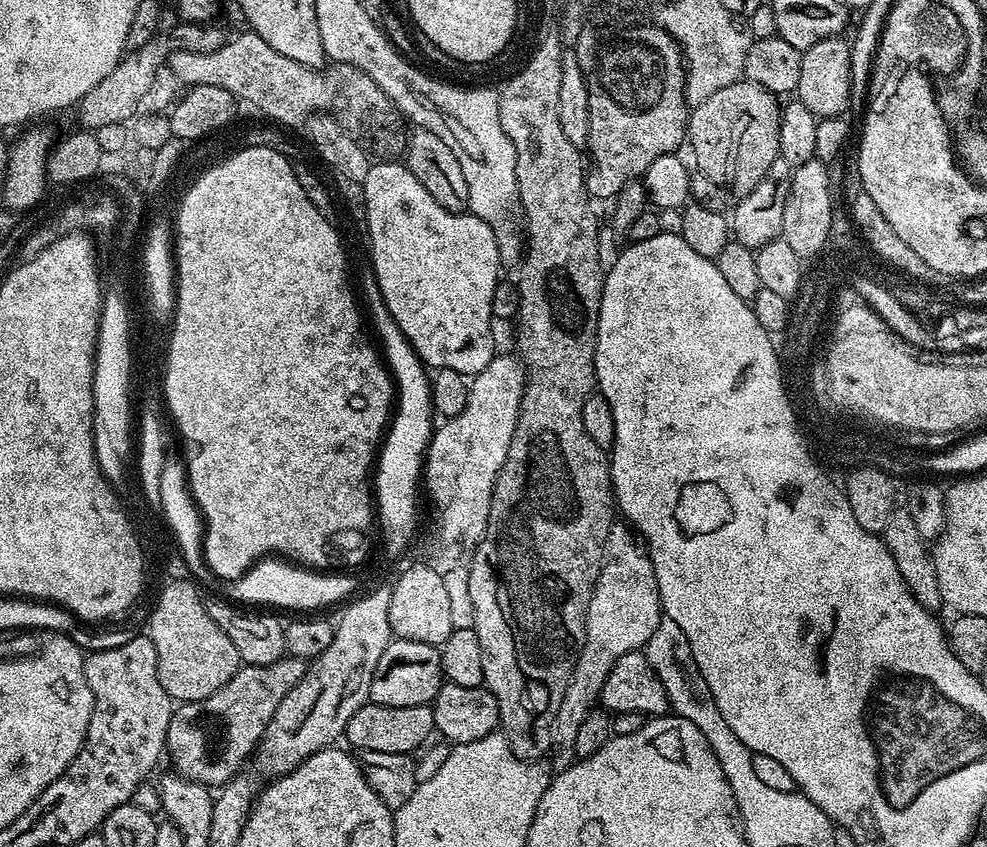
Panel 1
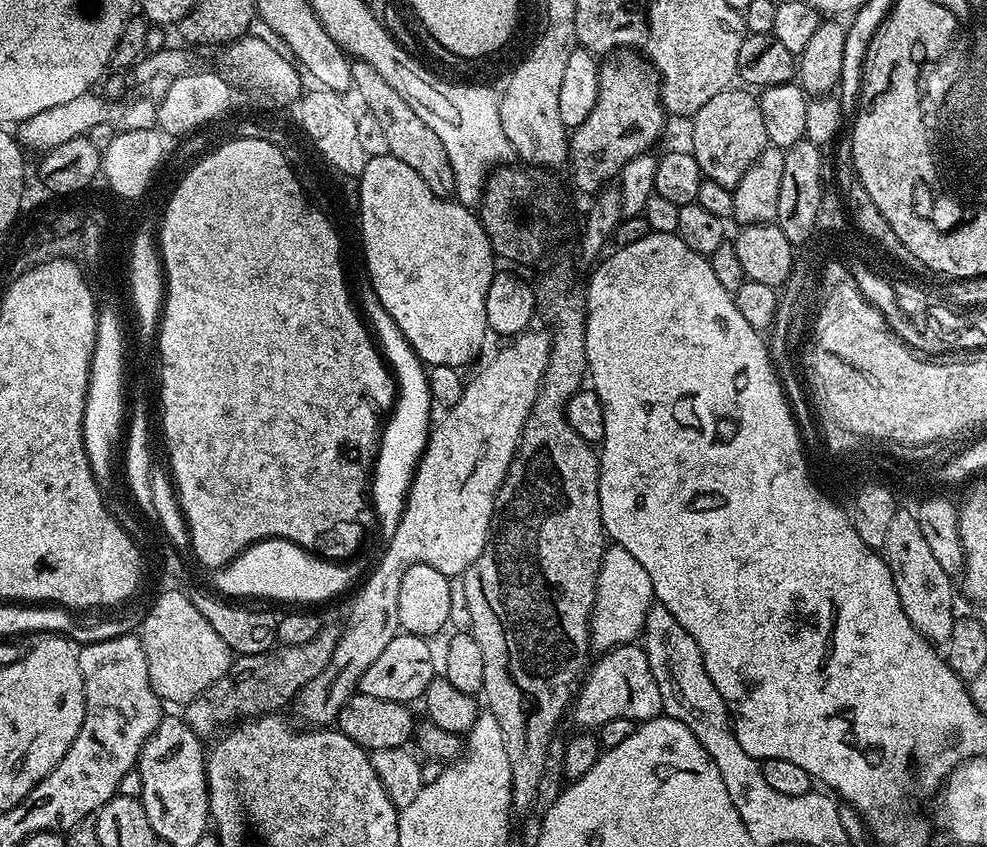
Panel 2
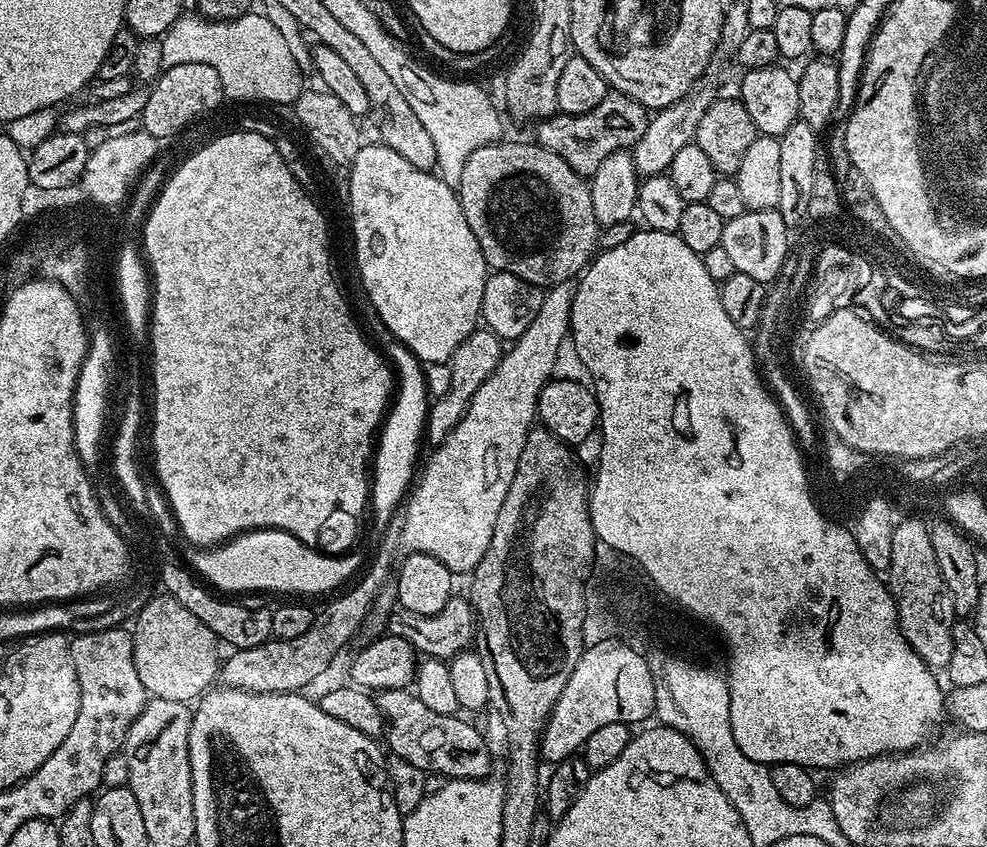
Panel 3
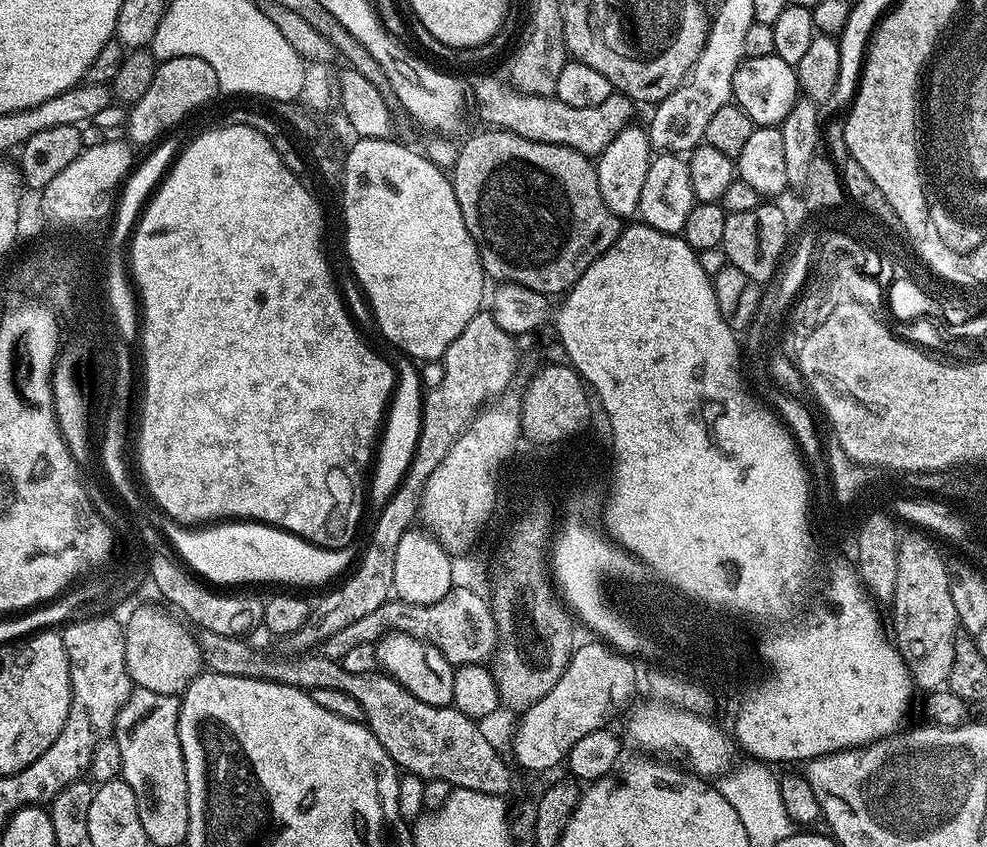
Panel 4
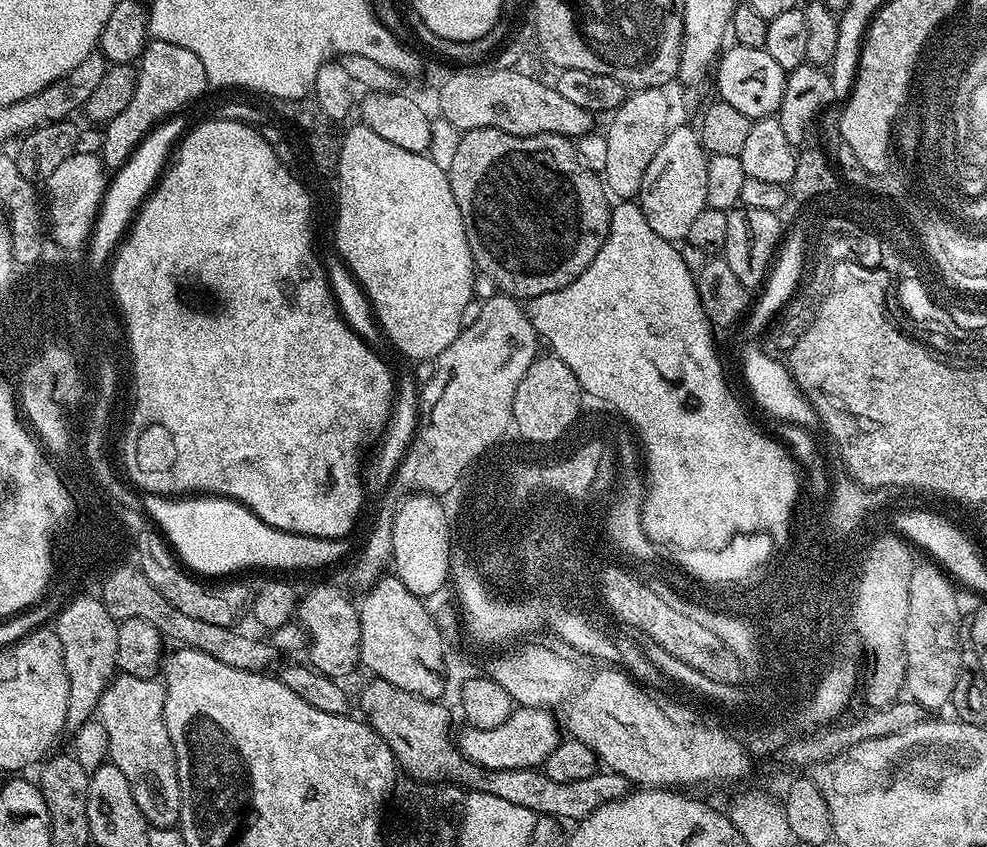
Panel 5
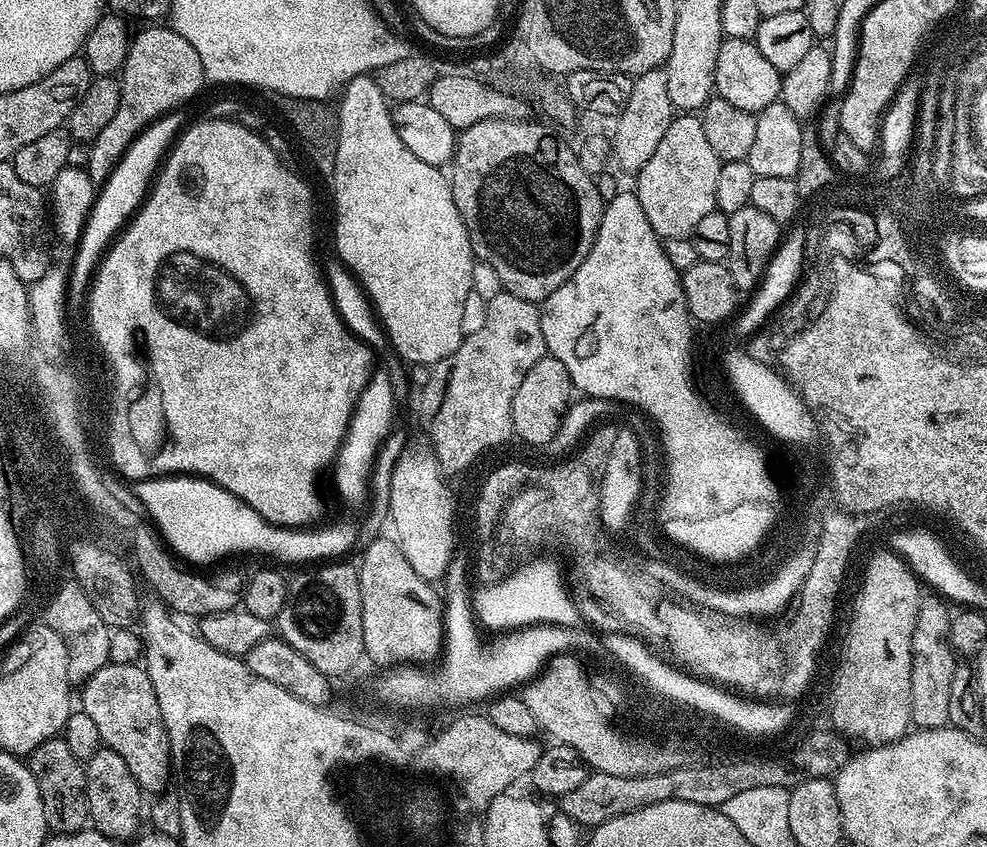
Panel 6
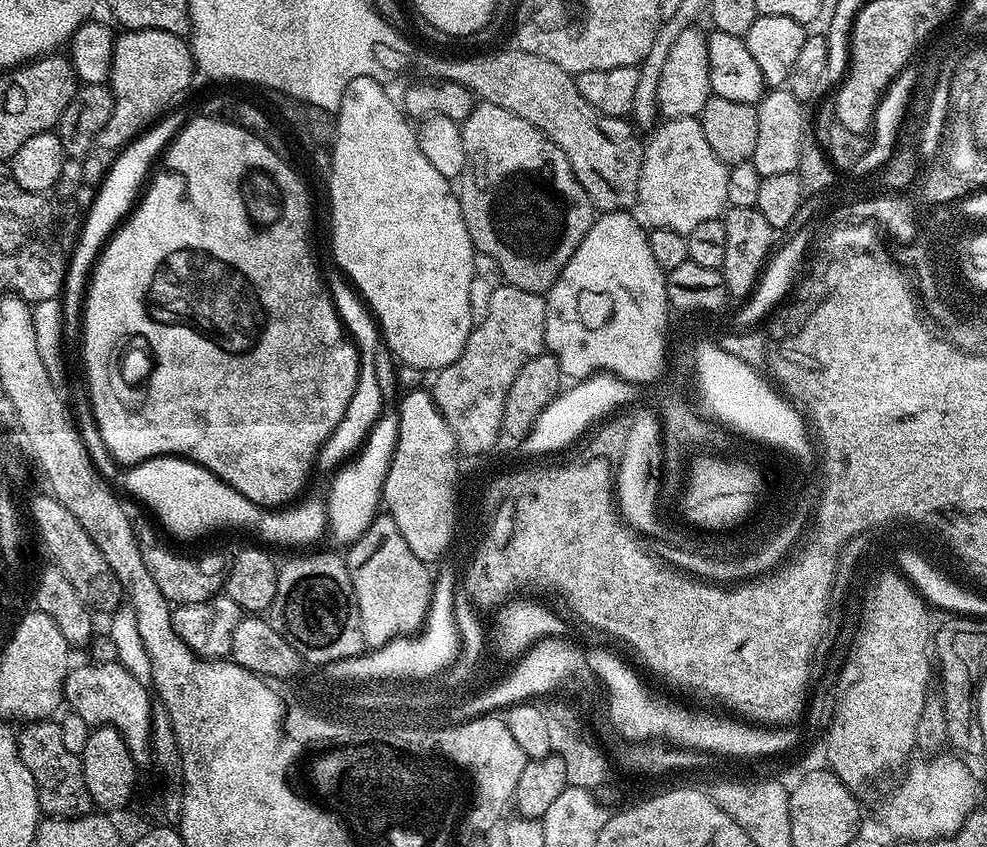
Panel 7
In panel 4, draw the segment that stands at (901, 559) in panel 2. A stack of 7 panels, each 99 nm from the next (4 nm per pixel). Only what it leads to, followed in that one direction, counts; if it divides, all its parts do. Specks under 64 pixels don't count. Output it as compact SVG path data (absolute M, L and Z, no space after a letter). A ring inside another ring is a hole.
M913 537L910 540L904 541L903 547L900 549L900 561L898 562L898 582L896 583L896 590L891 598L891 605L896 606L896 613L893 614L892 620L896 623L896 632L894 628L894 643L896 649L900 652L900 657L904 660L904 665L908 668L908 673L912 676L912 683L917 689L921 688L921 693L927 694L943 689L950 678L950 668L954 666L954 642L958 635L958 629L961 627L959 616L954 608L954 601L950 594L950 564L944 561L945 553L936 547L936 541L933 537Z

